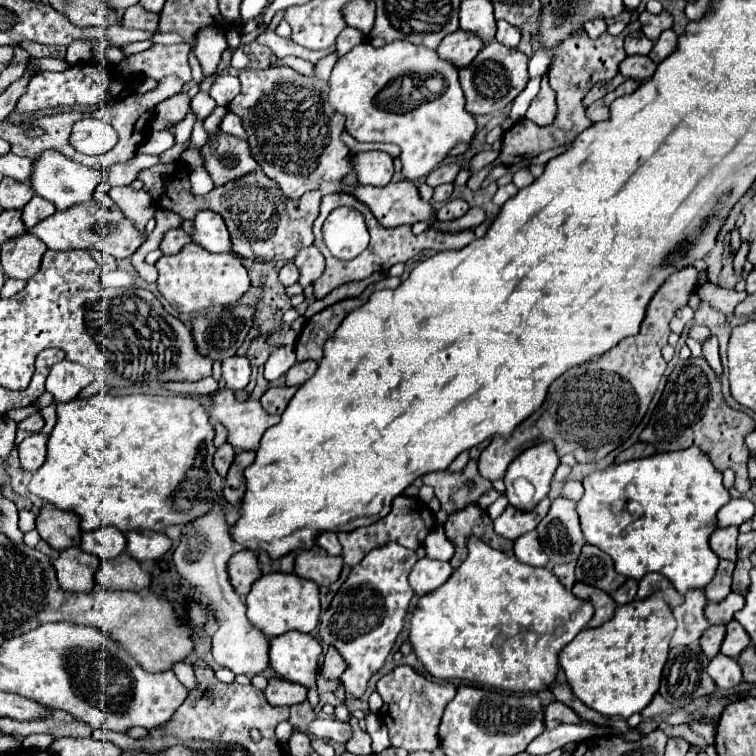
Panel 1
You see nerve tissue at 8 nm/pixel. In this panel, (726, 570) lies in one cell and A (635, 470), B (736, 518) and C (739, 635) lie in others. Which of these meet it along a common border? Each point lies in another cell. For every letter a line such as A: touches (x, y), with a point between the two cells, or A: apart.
A: touches (713, 576)
B: apart
C: apart

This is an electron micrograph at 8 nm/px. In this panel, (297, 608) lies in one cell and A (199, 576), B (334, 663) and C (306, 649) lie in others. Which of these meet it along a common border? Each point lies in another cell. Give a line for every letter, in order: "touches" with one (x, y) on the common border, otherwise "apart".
A: touches (252, 623)
B: apart
C: touches (291, 630)

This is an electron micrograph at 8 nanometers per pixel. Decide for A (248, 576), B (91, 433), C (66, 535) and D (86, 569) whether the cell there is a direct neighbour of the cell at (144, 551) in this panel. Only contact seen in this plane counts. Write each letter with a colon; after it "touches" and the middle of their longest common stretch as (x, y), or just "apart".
A: apart
B: touches (145, 529)
C: apart
D: apart

